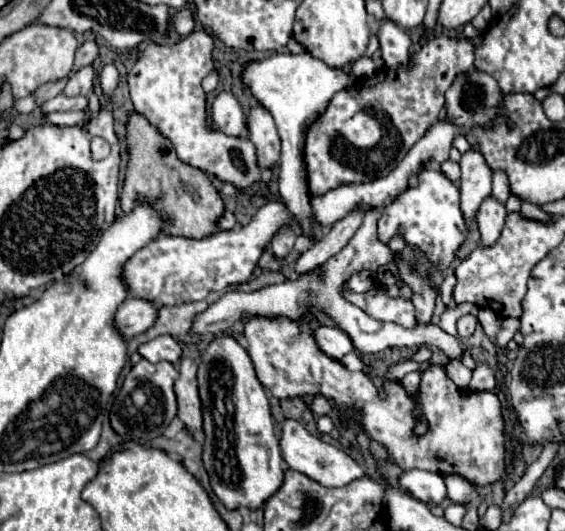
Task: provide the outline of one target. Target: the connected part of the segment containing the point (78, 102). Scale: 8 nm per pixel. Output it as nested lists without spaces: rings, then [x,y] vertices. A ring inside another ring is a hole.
[[[57,95],[53,99],[47,99],[41,105],[43,113],[51,113],[51,111],[83,111],[87,109],[87,97],[67,97],[67,95]]]

